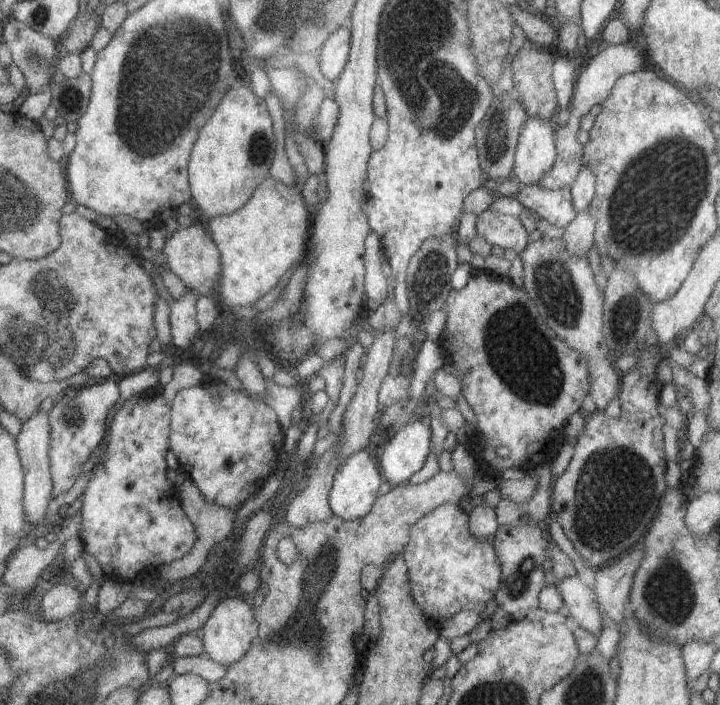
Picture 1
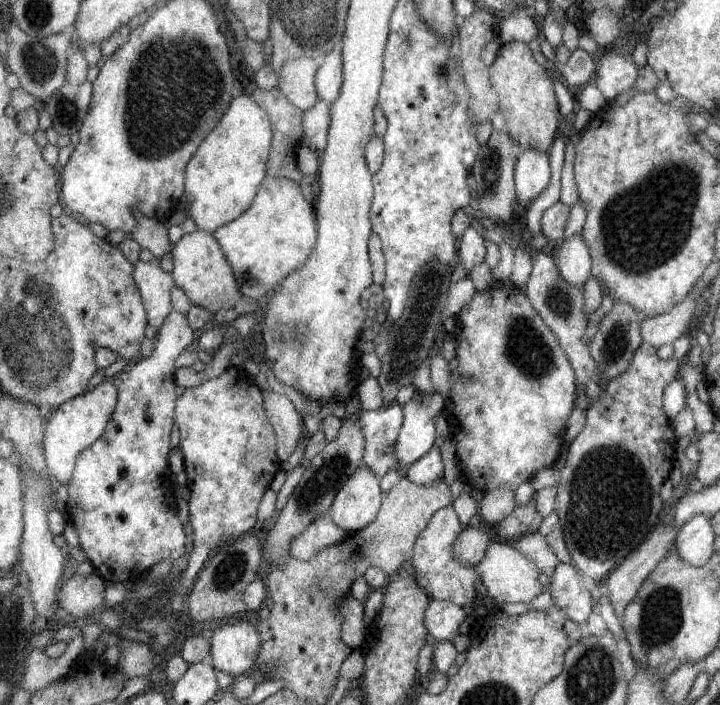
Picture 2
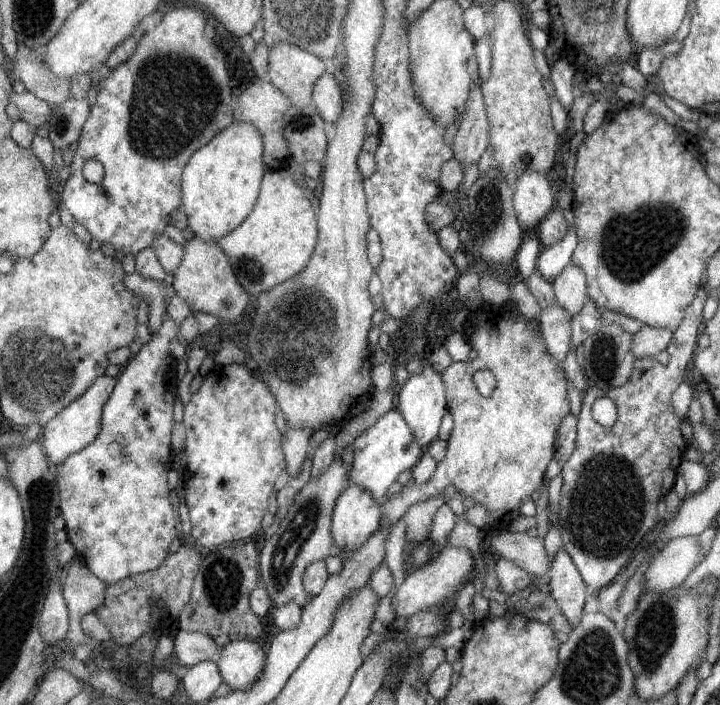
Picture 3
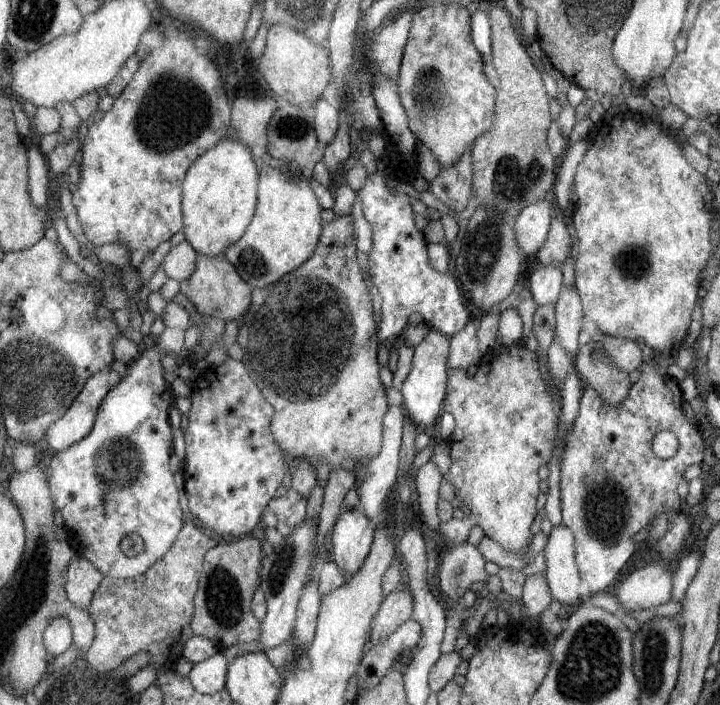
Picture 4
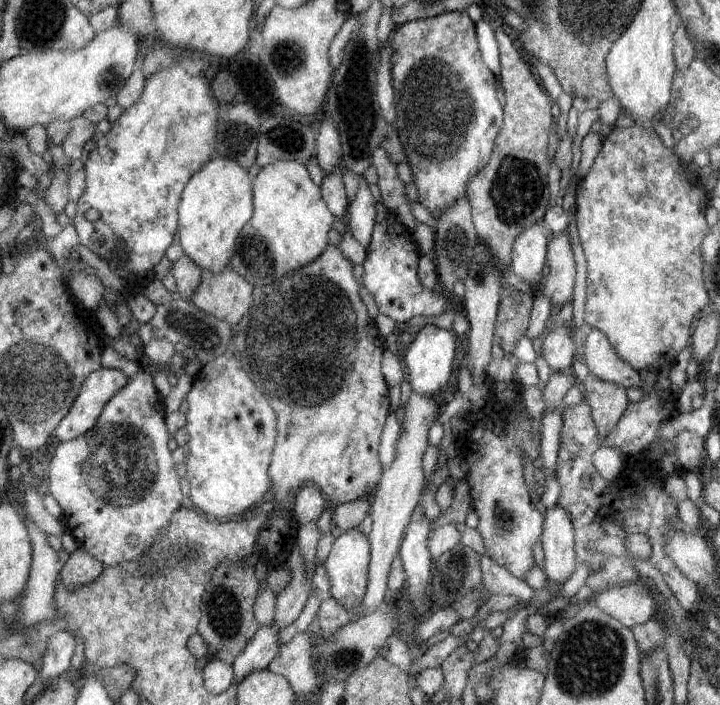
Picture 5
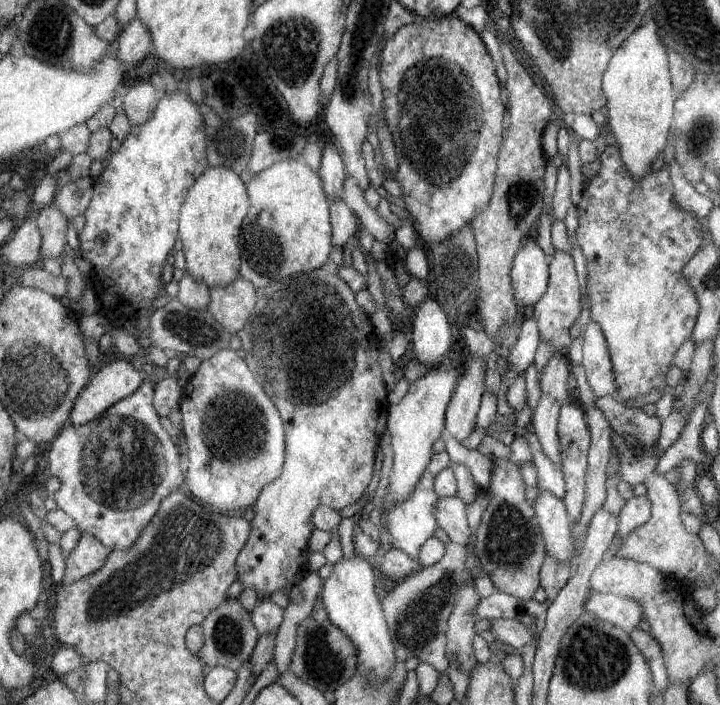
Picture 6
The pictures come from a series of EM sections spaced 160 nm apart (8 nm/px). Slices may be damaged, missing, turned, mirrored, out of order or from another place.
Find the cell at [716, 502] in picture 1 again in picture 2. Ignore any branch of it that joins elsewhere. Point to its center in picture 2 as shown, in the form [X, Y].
[695, 542]

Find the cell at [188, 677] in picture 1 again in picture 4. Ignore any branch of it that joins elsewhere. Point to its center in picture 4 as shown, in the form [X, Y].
[211, 677]

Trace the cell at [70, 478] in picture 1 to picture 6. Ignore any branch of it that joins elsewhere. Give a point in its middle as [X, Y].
[119, 380]

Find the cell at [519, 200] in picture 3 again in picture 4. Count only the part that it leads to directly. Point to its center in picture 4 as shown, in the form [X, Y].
[532, 226]

